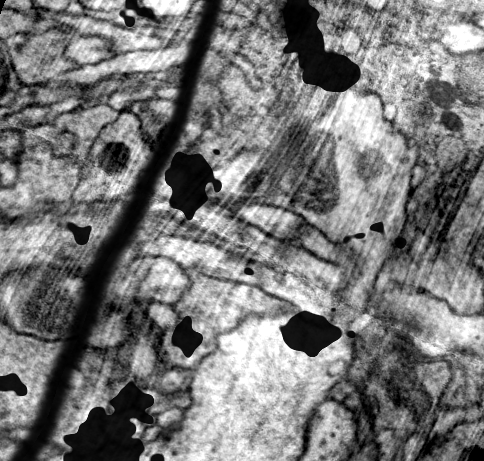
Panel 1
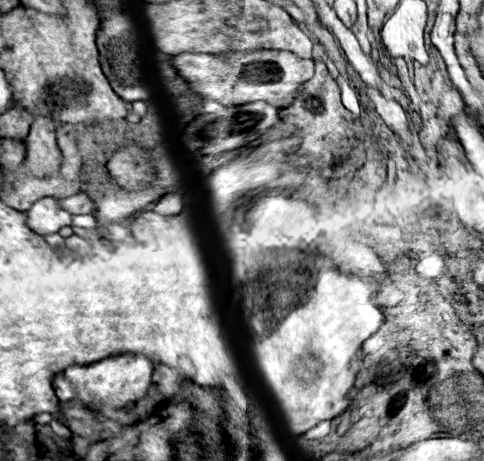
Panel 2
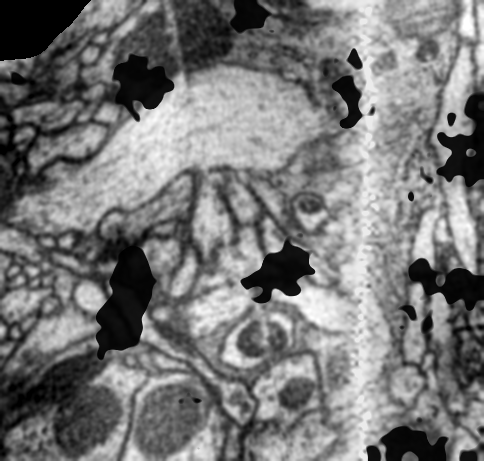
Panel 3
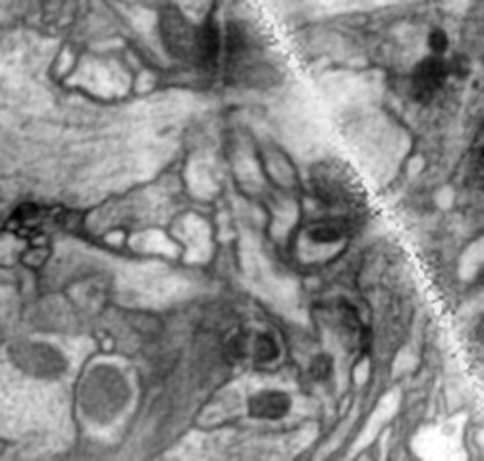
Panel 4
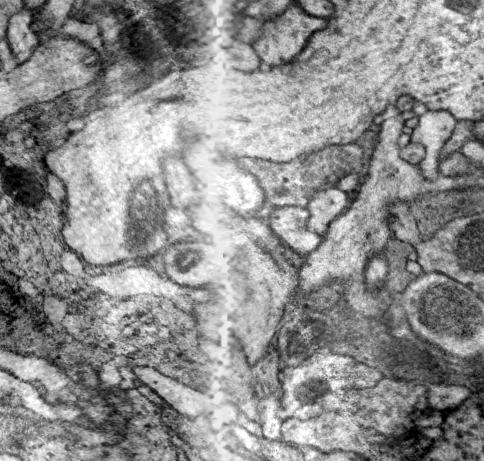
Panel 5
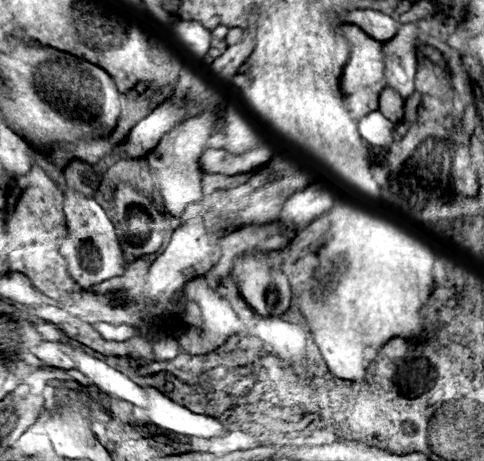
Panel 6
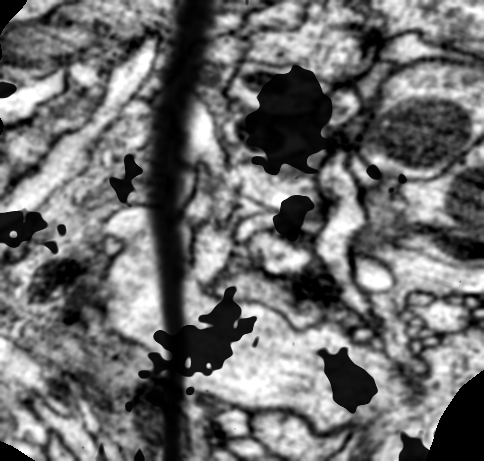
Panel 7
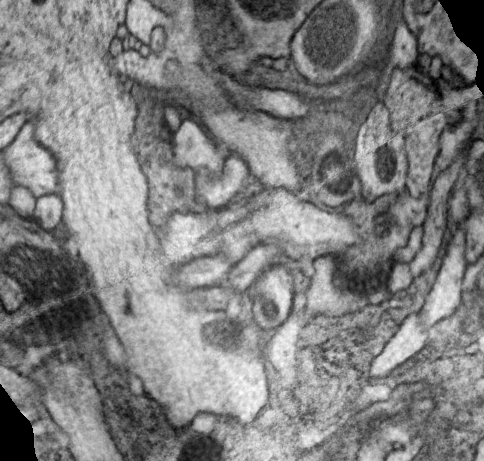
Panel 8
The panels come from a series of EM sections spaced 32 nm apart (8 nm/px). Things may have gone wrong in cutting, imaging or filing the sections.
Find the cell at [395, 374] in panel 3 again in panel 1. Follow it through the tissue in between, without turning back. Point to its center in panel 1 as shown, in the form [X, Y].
[83, 49]

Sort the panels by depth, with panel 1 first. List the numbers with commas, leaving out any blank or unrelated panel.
1, 2, 4, 5, 8, 6, 7, 3

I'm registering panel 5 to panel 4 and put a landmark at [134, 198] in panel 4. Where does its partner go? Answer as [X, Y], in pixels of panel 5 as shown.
[312, 164]

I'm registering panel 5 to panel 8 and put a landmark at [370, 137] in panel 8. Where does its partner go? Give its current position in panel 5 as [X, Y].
[340, 370]

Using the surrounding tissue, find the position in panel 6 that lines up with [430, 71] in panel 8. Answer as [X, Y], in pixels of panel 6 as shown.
[2, 195]

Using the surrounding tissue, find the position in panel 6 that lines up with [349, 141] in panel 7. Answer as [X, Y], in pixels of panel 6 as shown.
[103, 151]

